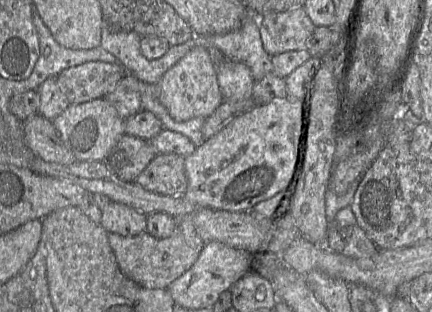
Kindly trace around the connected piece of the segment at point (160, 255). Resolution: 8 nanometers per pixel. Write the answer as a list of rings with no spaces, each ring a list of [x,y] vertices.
[[[189,217],[177,219],[172,234],[166,238],[156,238],[147,231],[132,236],[108,233],[108,242],[121,272],[147,289],[167,289],[191,267],[205,243],[197,234]]]

